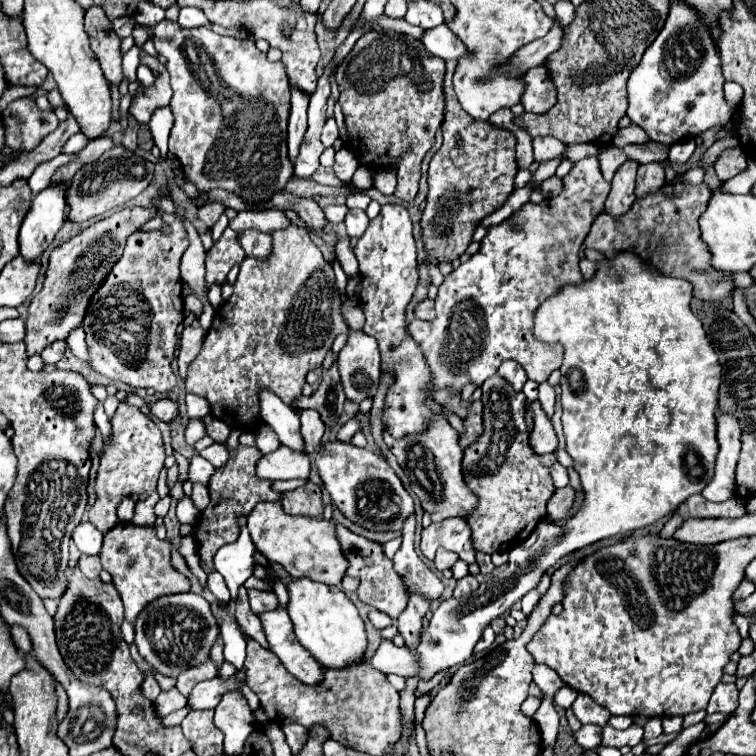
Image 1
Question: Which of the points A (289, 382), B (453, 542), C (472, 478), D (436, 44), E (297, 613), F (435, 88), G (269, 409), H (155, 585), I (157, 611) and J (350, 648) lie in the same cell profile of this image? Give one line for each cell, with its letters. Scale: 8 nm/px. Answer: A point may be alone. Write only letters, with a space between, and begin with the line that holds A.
A
B
C
D
E J
F
G
H
I

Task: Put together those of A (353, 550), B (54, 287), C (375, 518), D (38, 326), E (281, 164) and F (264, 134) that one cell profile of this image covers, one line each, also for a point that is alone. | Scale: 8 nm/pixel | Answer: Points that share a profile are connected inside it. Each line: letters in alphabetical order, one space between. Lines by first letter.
A
B D
C
E F

